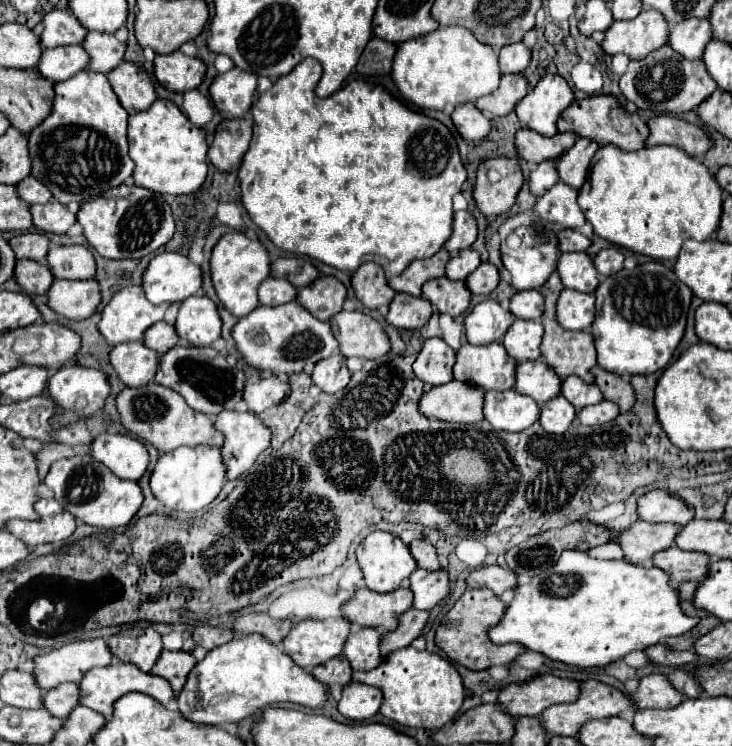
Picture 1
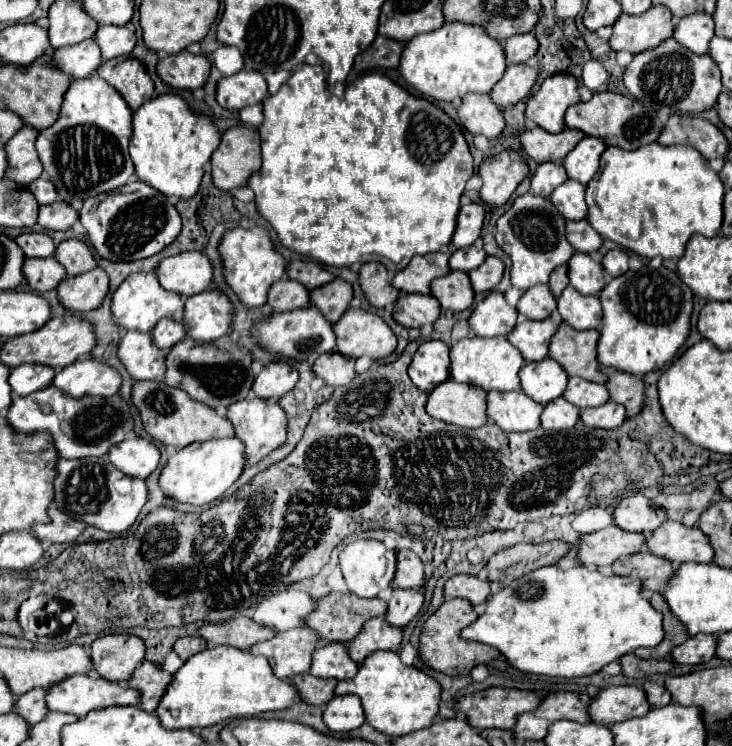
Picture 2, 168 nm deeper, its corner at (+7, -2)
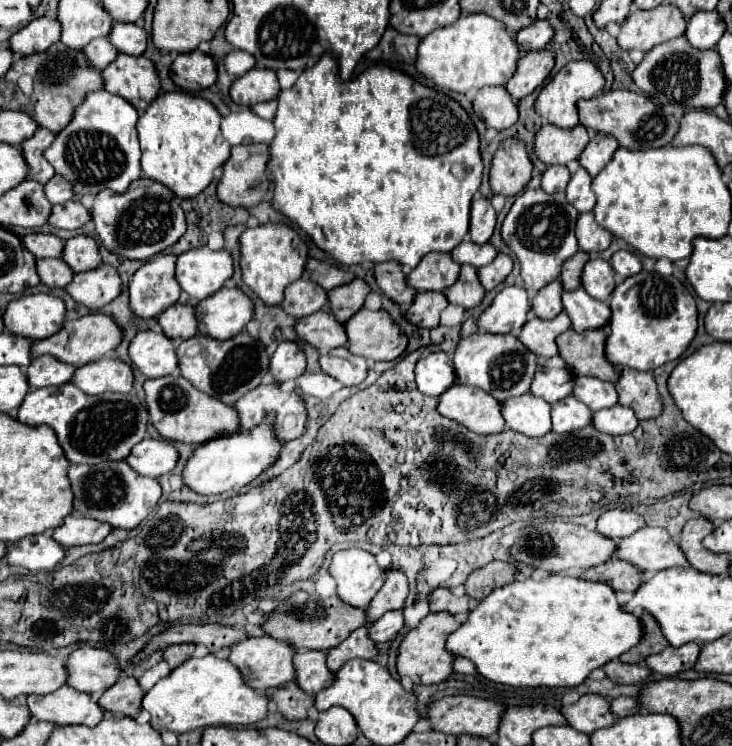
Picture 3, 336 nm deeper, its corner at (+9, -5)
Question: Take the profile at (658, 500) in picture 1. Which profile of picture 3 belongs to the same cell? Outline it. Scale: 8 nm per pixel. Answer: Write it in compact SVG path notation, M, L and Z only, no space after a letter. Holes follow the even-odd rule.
M610 509L604 515L600 515L596 523L596 531L612 541L628 537L636 533L644 525L644 519L638 513L624 511L624 509Z

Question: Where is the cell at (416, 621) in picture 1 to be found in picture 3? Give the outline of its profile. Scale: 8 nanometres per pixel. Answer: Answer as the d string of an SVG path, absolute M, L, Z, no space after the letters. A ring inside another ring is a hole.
M358 627L338 647L332 647L326 657L326 667L334 673L350 659L374 659L378 655L376 645L368 637L368 627Z

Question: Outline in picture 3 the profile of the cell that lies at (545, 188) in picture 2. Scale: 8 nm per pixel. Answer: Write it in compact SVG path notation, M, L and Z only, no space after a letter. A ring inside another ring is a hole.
M550 165L542 173L542 189L548 193L564 191L568 181L570 181L570 171L564 165Z

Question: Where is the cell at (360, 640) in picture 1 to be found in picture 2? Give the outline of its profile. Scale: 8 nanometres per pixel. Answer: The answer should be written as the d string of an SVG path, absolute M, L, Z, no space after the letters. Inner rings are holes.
M344 642L322 644L312 656L310 674L318 676L318 678L344 680L344 678L356 676L356 672L358 672L358 664L354 660L350 660L348 648Z

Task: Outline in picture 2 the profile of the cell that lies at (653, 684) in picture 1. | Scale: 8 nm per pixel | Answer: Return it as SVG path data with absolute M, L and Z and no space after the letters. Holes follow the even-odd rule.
M610 686L602 690L590 704L592 722L608 726L636 716L644 716L650 710L652 704L648 704L648 696L638 686Z

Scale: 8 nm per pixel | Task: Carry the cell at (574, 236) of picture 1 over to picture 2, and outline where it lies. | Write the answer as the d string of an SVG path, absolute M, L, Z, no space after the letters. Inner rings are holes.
M588 220L566 222L566 236L576 252L596 252L602 244L602 236L588 224Z

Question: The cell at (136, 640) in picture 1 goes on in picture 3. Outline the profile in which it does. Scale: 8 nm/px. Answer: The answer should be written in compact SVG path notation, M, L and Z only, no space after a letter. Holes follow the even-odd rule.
M82 645L68 655L66 671L66 685L92 695L100 695L102 691L106 691L116 683L120 675L118 661L112 653L88 645Z

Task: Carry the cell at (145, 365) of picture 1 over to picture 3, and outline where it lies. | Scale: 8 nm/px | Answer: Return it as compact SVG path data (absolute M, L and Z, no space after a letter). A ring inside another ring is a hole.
M140 331L132 339L128 351L130 351L132 363L148 379L164 377L178 369L176 345L162 331Z

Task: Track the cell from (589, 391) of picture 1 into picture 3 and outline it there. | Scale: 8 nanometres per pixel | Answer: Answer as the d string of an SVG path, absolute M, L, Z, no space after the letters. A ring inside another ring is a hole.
M576 377L574 397L586 403L592 411L614 407L618 403L618 393L614 389L614 383L592 377Z

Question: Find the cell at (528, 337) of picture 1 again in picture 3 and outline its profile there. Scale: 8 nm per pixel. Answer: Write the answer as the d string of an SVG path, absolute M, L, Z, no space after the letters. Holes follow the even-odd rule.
M562 311L558 317L542 321L538 317L530 319L524 327L522 333L518 335L518 339L530 349L534 351L540 359L550 359L554 355L558 355L558 347L556 347L556 337L564 331L570 329L570 317Z

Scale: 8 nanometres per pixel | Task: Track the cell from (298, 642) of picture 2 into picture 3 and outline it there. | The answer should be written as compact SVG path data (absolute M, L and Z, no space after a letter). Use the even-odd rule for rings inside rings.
M262 635L262 637L250 637L250 639L236 643L230 649L228 661L234 663L234 667L238 667L238 671L242 671L242 677L246 679L248 687L252 687L256 691L266 691L266 689L280 687L284 683L294 681L292 657L294 657L294 649L286 641L278 641L268 635Z

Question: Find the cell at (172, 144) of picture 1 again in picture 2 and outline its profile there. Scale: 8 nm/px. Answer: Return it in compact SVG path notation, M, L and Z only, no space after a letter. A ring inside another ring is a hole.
M162 94L144 102L134 112L132 124L130 158L138 180L156 188L164 196L192 198L204 176L204 164L220 144L220 134L212 120L190 112L178 94Z

